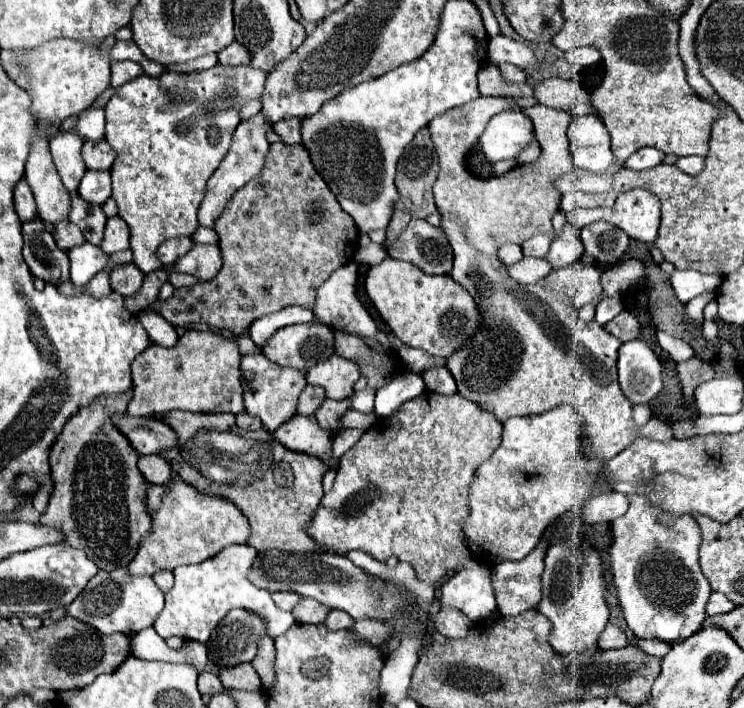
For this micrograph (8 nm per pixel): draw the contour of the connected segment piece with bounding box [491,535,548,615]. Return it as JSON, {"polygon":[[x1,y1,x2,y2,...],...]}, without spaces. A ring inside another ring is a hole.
{"polygon":[[542,535,540,543,532,549,532,553,528,557,524,557,520,561,504,561,495,566,491,583,494,587,494,593,496,593,498,609,502,615,520,615,532,607,538,607,538,603,542,599,540,575,544,571,546,547,548,547,548,539,546,539,546,535]]}

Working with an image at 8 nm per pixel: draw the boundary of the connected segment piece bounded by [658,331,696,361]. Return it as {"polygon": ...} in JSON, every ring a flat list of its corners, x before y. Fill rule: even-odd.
{"polygon":[[658,331,658,343,666,353,670,353,670,357,674,361,688,361,688,359,692,359,696,355,694,349,686,341,676,339,676,337,672,337,672,335,664,333,664,331]]}

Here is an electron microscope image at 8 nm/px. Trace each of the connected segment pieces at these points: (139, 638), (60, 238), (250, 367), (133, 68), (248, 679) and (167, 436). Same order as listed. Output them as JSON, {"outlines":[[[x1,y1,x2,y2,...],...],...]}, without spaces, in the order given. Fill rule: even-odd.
{"outlines":[[[148,627,148,629,142,629,140,633,132,635,130,637,130,645,132,645,132,651,130,655,136,655,140,659,158,659,158,661,172,661,172,663,188,663,188,665,194,665,196,667,196,659,172,659,172,651,168,649,168,645,164,643,164,639,156,633,154,627]],[[68,219,56,225,54,239,56,239,56,243,60,245,60,249,64,249,64,251,70,249,70,247,76,247,76,245,82,245,82,243,84,243,84,235,82,235,80,229,76,229,76,225,72,225]],[[258,349,252,355,242,355,240,371,242,371,242,387,244,387,244,407,246,407,246,413,250,413,254,417,260,417,264,427,270,433,274,429,278,429,284,421,288,421,288,417,292,417,296,413,298,395,306,387,306,377,298,369,286,369,286,367,272,365,272,361,268,361,260,353,260,349]],[[112,61,112,87,132,81,136,75,142,75,142,67,136,61]],[[212,663,212,673,216,673,224,689,238,691,260,691,262,683,256,671,250,671,250,663,240,663,236,667,220,667]],[[124,413,122,417,116,417,116,425,120,425,120,431,140,455,158,455,176,445,176,433,160,419,132,417]]]}

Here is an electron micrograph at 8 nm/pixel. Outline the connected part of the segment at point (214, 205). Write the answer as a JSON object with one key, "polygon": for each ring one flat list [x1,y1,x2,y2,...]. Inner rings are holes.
{"polygon":[[258,113,256,117,250,117,248,121,240,121,240,125,234,131,232,145,230,145,226,157,222,159,222,163,218,165,218,169,214,171,214,175,208,179,206,197,204,197,204,201,202,201,200,209,198,209,198,223,202,227,212,229,214,223,216,223,216,219,222,215,222,211,228,205,228,201,232,199,232,195,238,189,242,189,248,181,252,181,256,177,256,173,262,171,266,153,270,149,270,143,266,139,266,133,268,131,272,131,272,123,264,117,264,113]]}

